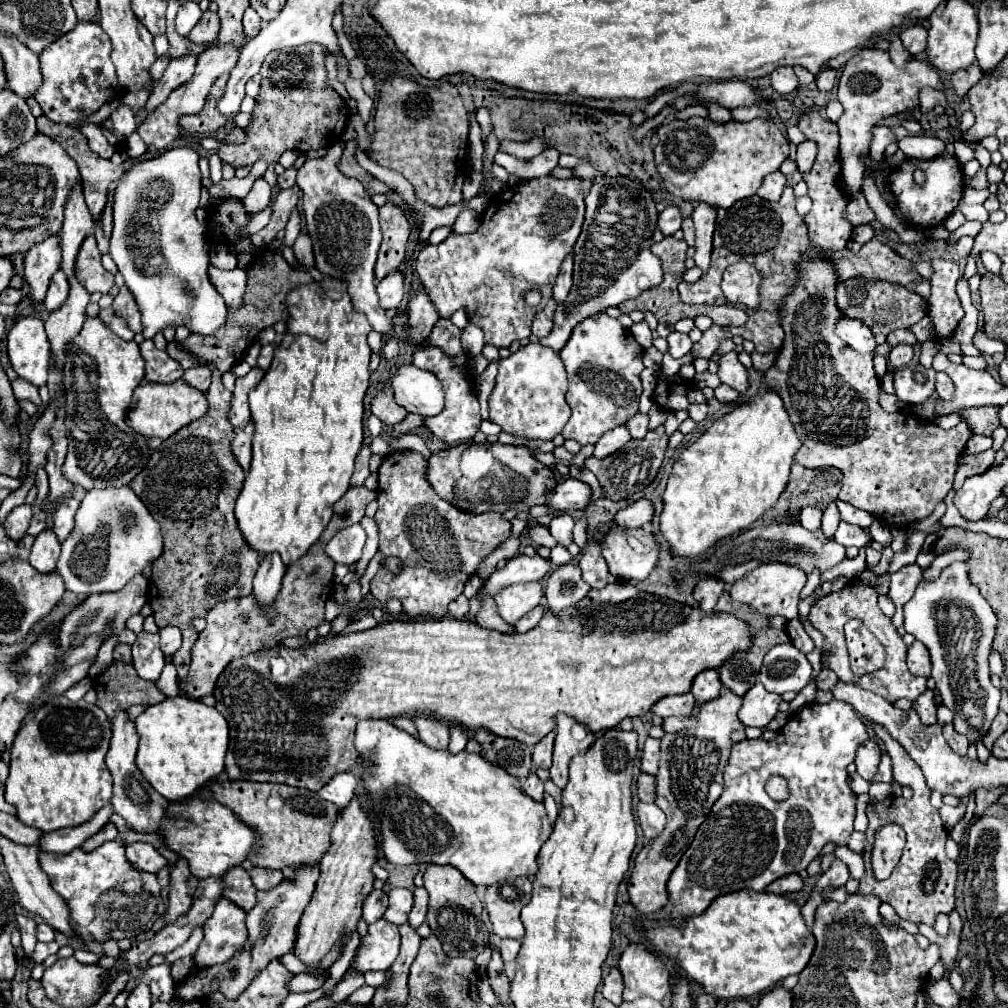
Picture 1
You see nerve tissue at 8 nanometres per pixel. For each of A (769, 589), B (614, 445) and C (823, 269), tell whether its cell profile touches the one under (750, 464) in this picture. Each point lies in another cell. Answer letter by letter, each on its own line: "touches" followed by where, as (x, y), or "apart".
A: apart
B: apart
C: touches (789, 419)

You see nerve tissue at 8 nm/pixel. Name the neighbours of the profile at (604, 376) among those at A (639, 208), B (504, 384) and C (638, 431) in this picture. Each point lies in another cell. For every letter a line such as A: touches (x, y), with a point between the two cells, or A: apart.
A: touches (577, 324)
B: touches (566, 391)
C: touches (630, 418)

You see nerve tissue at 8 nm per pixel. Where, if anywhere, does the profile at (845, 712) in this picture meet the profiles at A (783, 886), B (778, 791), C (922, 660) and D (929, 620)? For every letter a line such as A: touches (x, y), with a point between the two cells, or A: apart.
A: touches (780, 877)
B: touches (770, 795)
C: apart
D: apart

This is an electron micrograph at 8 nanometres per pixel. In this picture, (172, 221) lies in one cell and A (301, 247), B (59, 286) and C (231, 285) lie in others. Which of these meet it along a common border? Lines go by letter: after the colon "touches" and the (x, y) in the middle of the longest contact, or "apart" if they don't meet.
A: apart
B: apart
C: touches (216, 289)

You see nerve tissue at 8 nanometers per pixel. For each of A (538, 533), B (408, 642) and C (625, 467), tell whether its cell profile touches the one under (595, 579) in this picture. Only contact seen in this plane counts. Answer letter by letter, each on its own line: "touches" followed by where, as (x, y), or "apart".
A: apart
B: touches (602, 587)
C: apart

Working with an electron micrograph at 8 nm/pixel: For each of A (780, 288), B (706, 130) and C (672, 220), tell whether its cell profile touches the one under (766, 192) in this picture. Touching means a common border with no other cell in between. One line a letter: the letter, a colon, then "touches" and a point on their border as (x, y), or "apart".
A: touches (771, 200)
B: touches (764, 178)
C: apart

